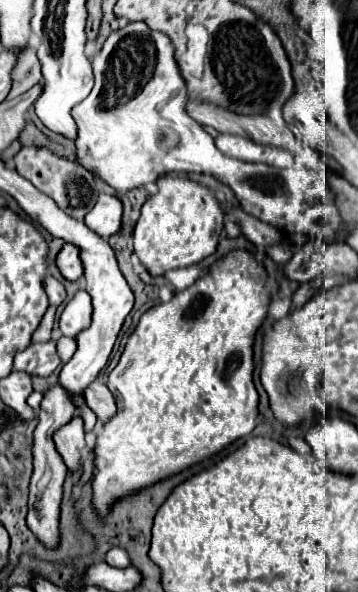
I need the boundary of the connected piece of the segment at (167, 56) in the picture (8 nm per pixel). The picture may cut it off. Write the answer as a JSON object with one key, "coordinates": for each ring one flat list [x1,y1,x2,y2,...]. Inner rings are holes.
{"coordinates":[[128,22,124,28,114,30,106,38,100,54,92,60,92,70,96,78,92,92,88,94,88,98,84,98,84,102,72,108,72,118,76,118,78,126,78,140,76,140,78,162,90,172,98,174,116,192,128,192,146,182,154,182,158,174,170,174,170,172,212,174,236,192,240,206,246,214,252,214,254,218,272,224,284,234,294,234,294,232,314,234,314,236,322,234,324,240,332,242,334,232,340,230,340,216,338,210,334,208,334,194,328,188,326,160,322,156,318,158,316,164,320,164,320,172,314,168,278,170,266,164,234,160,222,154,214,144,214,138,186,112,188,86,180,76,180,68,176,66,172,50,172,40,166,34,148,28,146,22]]}

